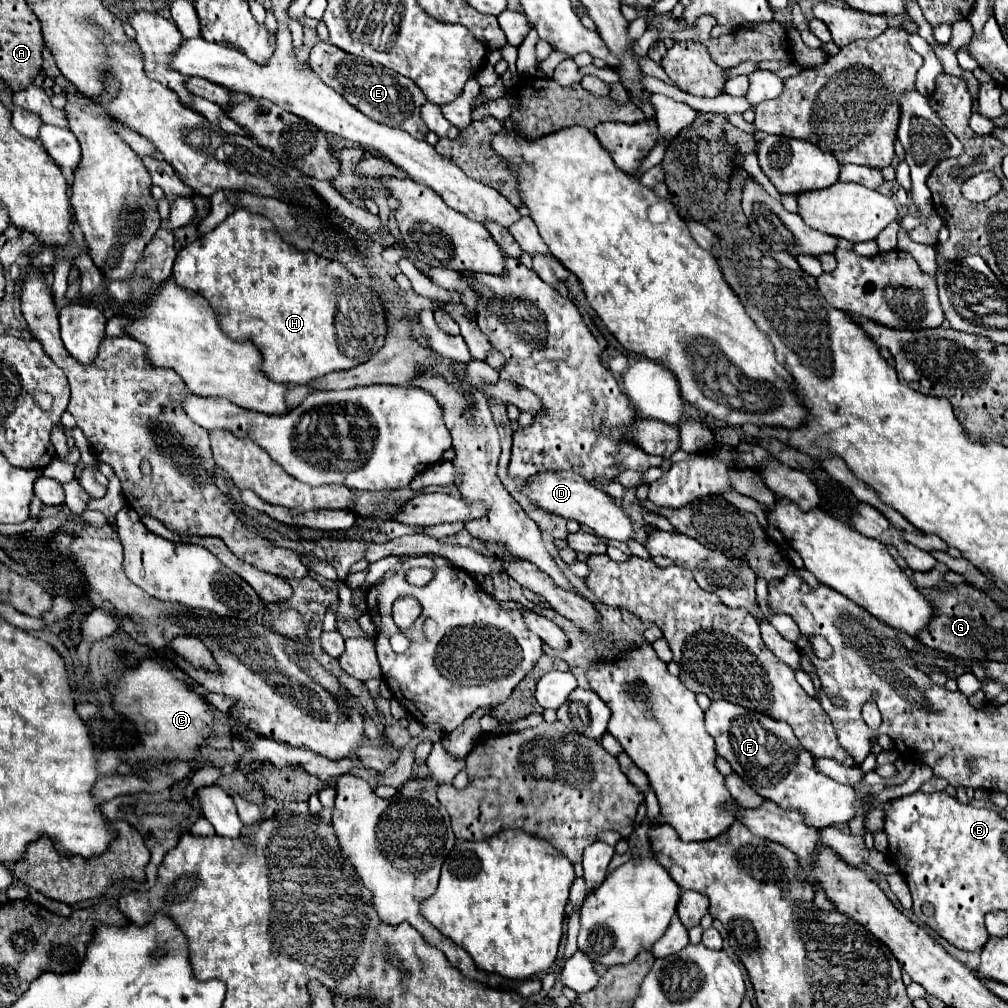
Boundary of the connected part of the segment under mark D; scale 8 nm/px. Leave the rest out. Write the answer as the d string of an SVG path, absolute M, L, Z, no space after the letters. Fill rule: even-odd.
M538 472L536 476L532 476L532 480L524 482L522 492L542 512L548 512L566 520L576 520L578 524L586 524L590 530L594 530L602 538L630 540L634 536L630 516L624 512L624 508L616 506L608 494L604 494L598 486L590 484L576 472Z

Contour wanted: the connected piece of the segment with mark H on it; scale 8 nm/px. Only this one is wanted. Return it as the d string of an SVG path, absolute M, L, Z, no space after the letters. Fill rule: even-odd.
M234 210L212 232L184 246L176 256L172 278L210 302L220 328L232 340L250 340L262 354L260 370L280 384L308 384L332 370L350 370L370 360L386 338L384 306L370 286L360 284L336 260L326 260L314 252L298 252L280 238L268 218L244 210Z

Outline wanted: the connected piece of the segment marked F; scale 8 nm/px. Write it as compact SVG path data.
M718 700L706 710L706 730L716 740L716 752L726 758L732 770L764 800L772 800L780 804L780 808L804 812L804 820L818 830L832 824L844 824L856 816L858 796L854 788L824 776L816 768L816 758L802 748L784 720L772 720L770 716Z

